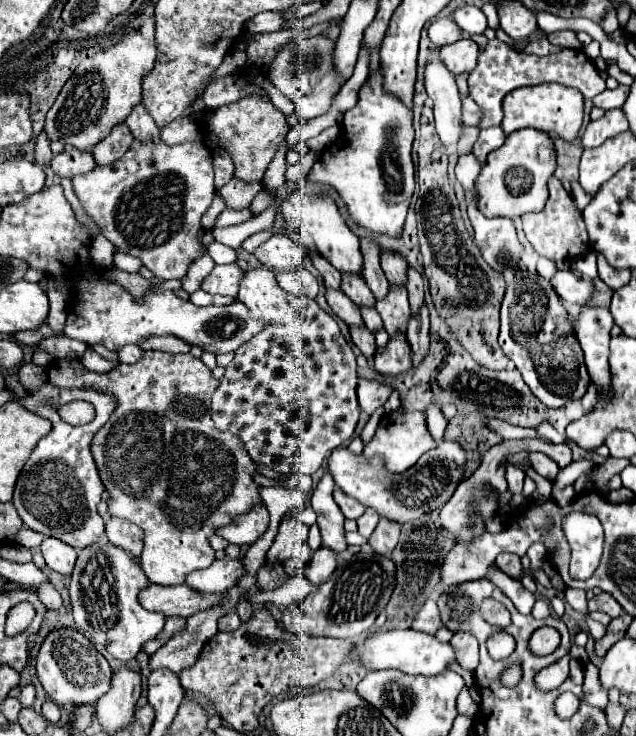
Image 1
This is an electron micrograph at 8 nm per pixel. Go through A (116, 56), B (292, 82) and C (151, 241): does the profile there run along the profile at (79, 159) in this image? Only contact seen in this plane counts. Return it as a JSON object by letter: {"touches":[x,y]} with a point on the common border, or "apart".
{"A":{"touches":[78,149]},"B":"apart","C":{"touches":[83,174]}}

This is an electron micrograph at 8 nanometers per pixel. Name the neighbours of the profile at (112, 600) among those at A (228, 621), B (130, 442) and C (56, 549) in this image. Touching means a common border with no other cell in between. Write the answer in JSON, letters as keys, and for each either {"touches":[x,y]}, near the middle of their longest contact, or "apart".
{"A":"apart","B":{"touches":[144,572]},"C":{"touches":[74,563]}}

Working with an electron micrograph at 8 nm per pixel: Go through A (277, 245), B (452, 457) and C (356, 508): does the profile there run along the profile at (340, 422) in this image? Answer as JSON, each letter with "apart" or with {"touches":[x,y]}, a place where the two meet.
{"A":{"touches":[267,267]},"B":{"touches":[336,448]},"C":"apart"}

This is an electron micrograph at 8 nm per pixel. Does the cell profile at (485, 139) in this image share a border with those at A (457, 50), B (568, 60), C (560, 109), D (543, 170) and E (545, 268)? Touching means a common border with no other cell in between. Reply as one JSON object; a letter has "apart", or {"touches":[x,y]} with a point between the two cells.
{"A":"apart","B":{"touches":[490,126]},"C":{"touches":[503,130]},"D":{"touches":[494,150]},"E":"apart"}

